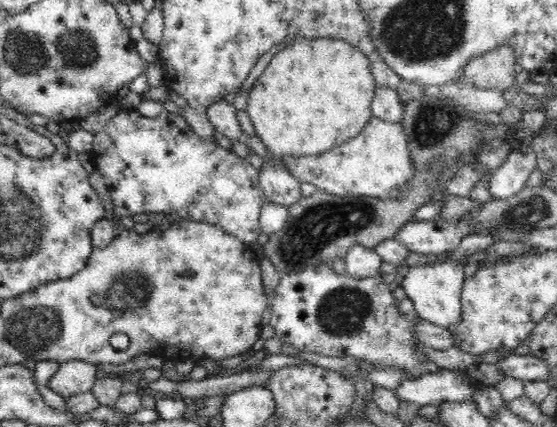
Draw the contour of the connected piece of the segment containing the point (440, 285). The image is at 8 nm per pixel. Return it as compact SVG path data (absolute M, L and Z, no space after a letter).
M465 233L460 244L454 249L452 254L447 255L449 259L410 267L404 277L402 287L413 302L417 316L447 330L453 327L455 323L459 323L461 317L463 317L463 314L461 314L463 313L463 308L461 308L461 291L466 280L463 265L460 261L464 257L471 257L479 251L486 250L494 242L495 239L491 239L489 234Z

